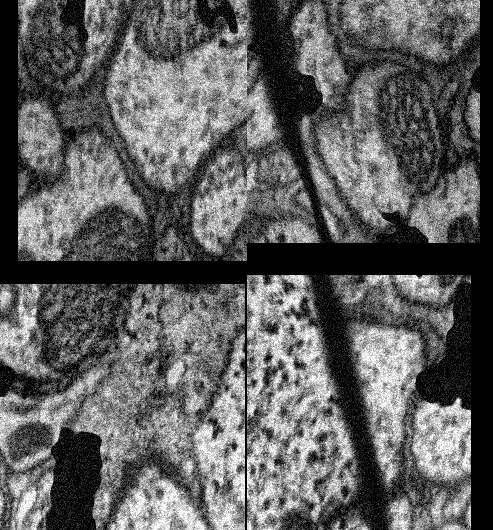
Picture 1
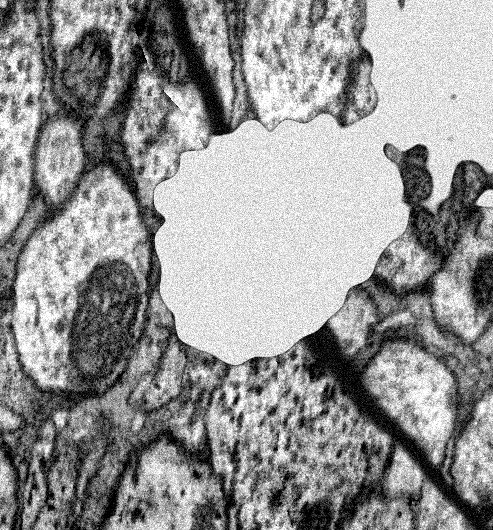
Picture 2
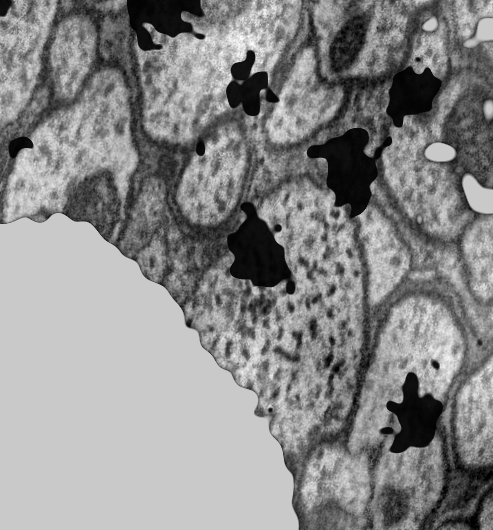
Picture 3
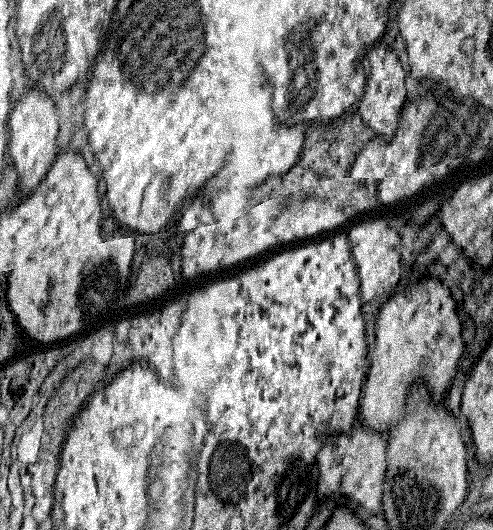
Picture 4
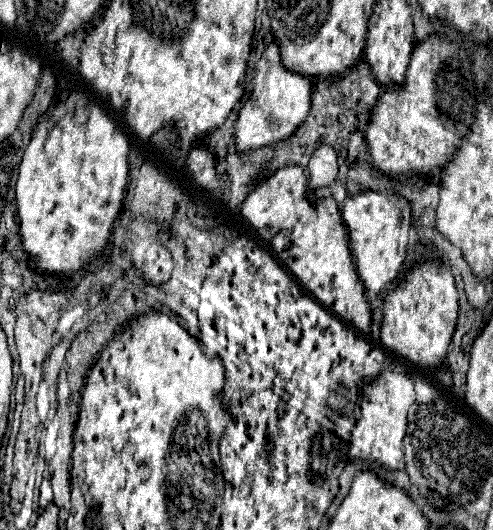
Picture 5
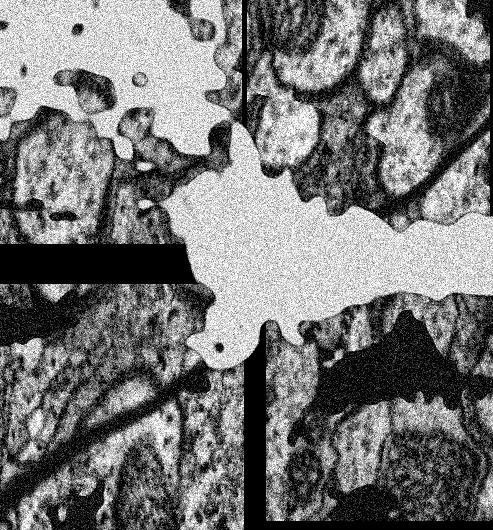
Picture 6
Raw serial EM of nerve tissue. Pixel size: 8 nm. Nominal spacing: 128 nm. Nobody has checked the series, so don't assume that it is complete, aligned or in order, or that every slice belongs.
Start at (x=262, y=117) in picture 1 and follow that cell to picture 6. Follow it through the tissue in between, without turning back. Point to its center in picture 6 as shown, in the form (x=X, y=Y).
(x=289, y=127)

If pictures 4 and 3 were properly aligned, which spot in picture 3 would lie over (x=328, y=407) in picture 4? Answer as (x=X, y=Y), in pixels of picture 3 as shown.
(x=321, y=401)

